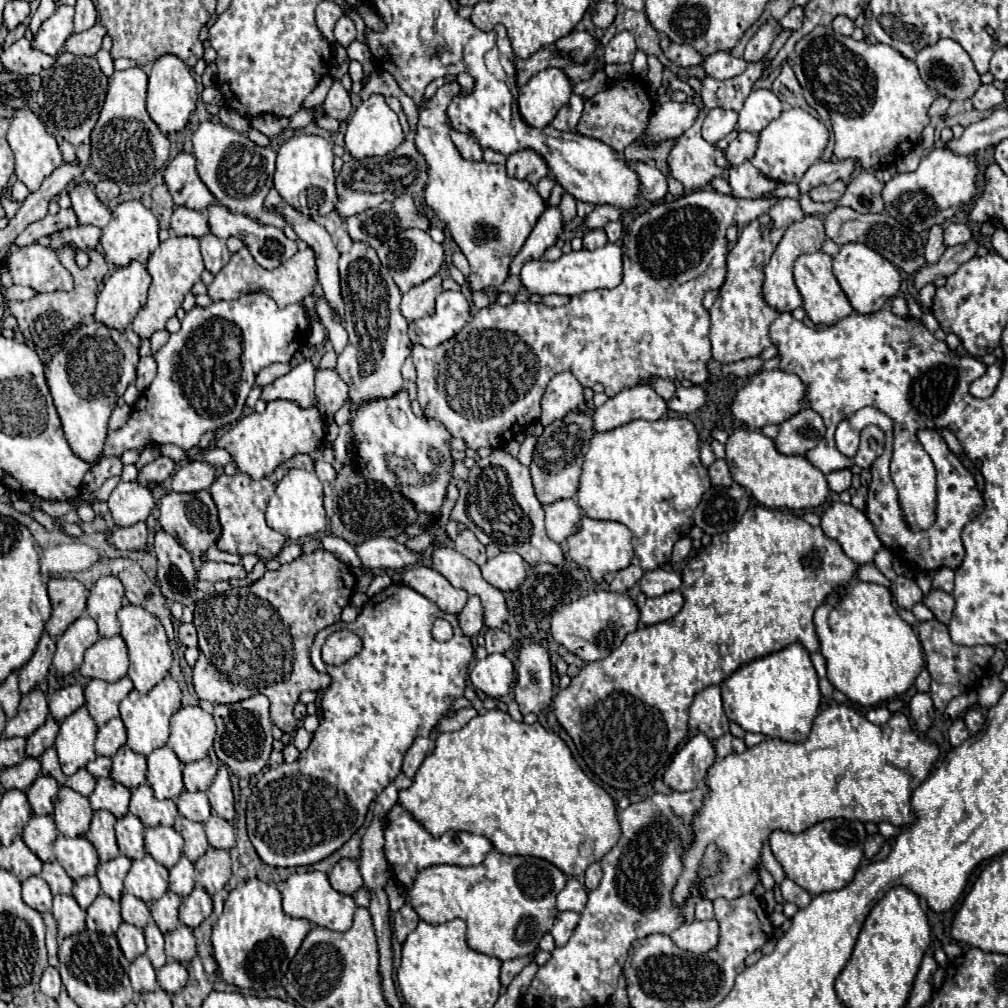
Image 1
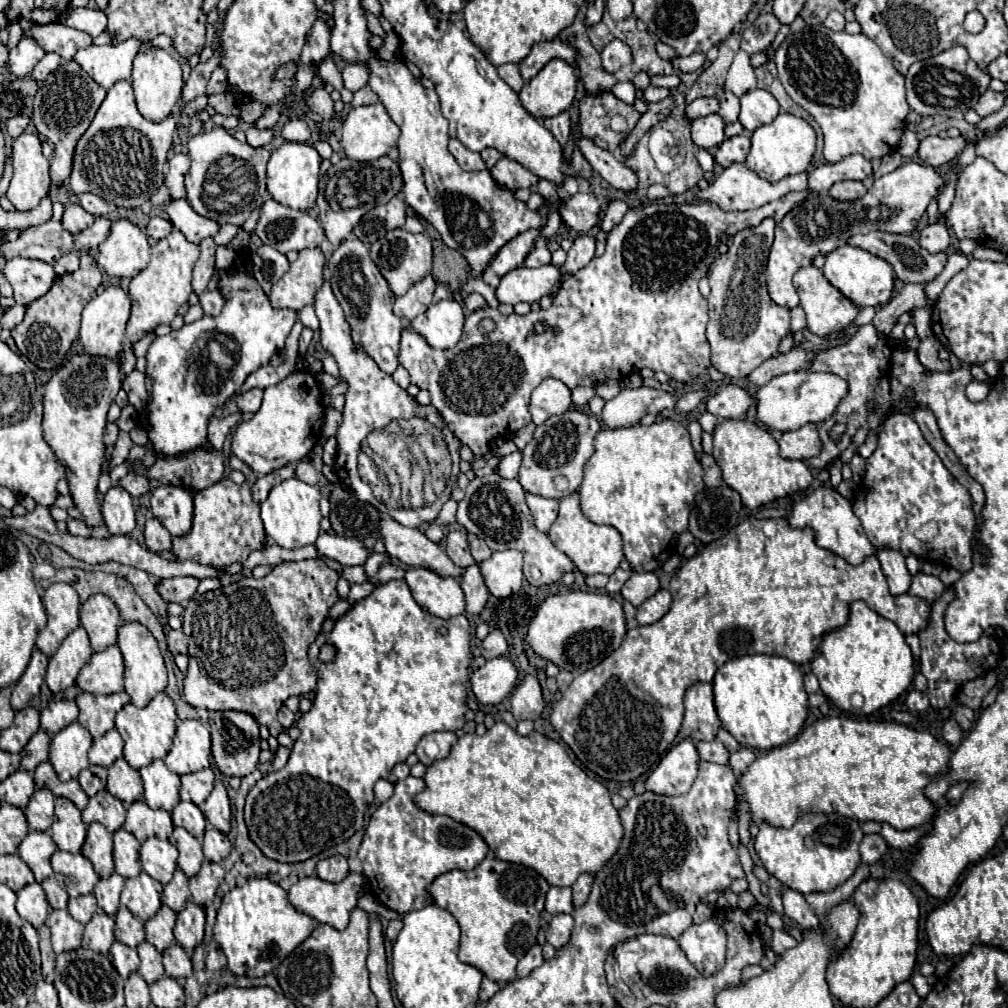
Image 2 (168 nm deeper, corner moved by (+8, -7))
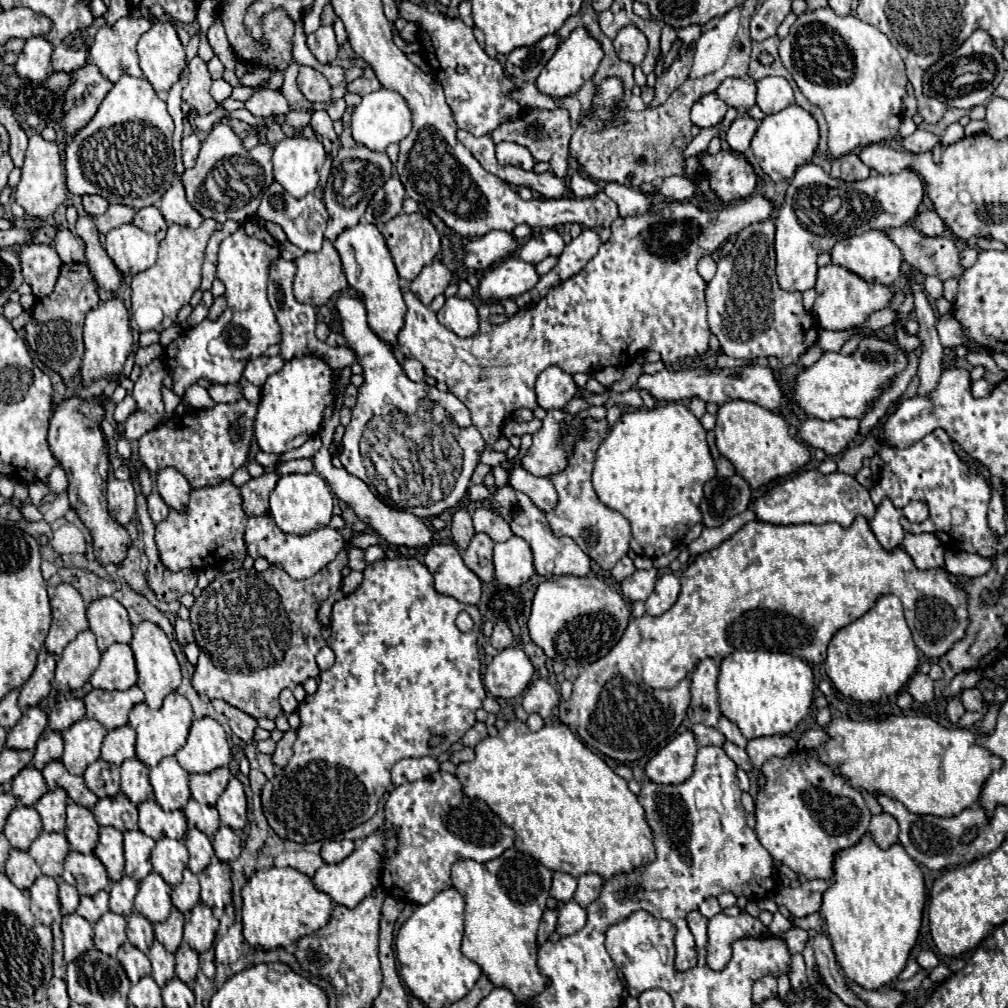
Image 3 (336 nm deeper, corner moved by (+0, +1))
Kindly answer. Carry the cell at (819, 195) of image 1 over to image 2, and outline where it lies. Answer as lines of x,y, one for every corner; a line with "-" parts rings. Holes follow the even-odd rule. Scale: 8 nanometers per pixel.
806,189
800,193
788,193
776,201
766,203
762,209
744,213
726,213
714,203
644,203
650,205
650,215
646,207
630,209
624,219
608,233
606,251
602,257
594,257
584,269
568,277
554,297
550,309
530,311
526,315
502,315
498,309
480,309
466,317
462,339
452,349
432,349
420,335
412,333
408,327
402,331
400,343
400,365
406,367
410,379
420,389
426,389
432,397
432,407
442,415
454,437
472,449
476,457
482,457
494,439
502,435
514,435
518,429
532,423
528,413
530,393
540,385
542,379
554,377
566,381
570,389
578,385
596,387
606,379
624,381
628,375
644,367
652,371
664,371
668,377
680,383
692,383
710,365
710,345
706,339
708,307
706,299
698,293
698,281
706,277
718,243
728,235
730,229
758,225
766,217
778,223
796,207
800,201
816,195
-
488,317
494,321
494,331
484,335
480,331
480,321

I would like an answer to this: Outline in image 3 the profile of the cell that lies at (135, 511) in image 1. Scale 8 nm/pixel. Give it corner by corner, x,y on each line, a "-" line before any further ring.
110,481
106,487
106,501
108,501
108,511
110,517
116,519
120,525
126,525
132,521
136,513
136,503
134,503
134,487
132,481

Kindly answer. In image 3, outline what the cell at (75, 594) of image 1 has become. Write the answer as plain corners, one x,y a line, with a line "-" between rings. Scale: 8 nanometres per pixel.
68,583
56,587
56,595
52,597
50,605
52,605
52,627
46,637
46,649
52,655
60,655
78,633
88,629
86,605
80,593

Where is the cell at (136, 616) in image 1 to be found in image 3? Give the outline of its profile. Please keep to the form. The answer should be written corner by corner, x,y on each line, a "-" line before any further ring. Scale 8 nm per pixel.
142,621
138,627
134,627
134,639
130,643
132,651
134,651
134,659
136,659
136,669
138,669
138,687
144,691
146,695
146,705
150,709
160,709
164,697
172,691
178,689
180,681
182,681
182,673
180,673
180,665
176,661
176,655
170,647
170,641
166,637
166,633
150,621

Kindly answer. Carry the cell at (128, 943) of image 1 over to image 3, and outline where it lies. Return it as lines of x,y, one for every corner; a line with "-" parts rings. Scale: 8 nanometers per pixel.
124,943
124,945
118,949
116,959
118,959
118,963
124,967
130,983
138,983
142,977
146,977
146,975
152,973
148,957
146,957
142,951
138,951
134,945
130,945
130,943

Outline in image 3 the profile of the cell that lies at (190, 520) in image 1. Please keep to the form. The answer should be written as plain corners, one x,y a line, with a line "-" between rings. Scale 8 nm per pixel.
164,467
164,469
158,473
156,487
158,487
160,497
166,501
168,507
172,507
172,509
176,509
176,511
182,511
184,505
188,503
190,485
188,485
186,477
184,477
182,473
178,473
176,469

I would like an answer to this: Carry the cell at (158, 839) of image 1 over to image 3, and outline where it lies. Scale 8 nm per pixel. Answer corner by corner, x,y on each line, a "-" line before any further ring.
168,837
160,839
152,849
152,865
168,885
178,885
182,881
182,871
188,865
186,845

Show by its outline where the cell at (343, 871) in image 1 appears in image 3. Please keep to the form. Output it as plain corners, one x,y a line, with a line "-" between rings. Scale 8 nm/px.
342,839
342,841
326,841
322,845
322,859
326,863
340,863
342,859
346,859
350,853
354,851
354,843
350,839

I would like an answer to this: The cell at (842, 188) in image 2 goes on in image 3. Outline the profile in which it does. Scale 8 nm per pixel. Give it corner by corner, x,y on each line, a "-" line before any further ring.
848,153
848,155
832,161
830,175
840,177
844,181
860,181
870,175
870,169
858,159
856,153

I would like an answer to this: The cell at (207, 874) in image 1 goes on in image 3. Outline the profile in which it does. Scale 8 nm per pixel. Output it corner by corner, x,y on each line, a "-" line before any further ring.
212,857
210,865
198,875
202,893
200,901
208,907
226,907
232,903
232,881
230,881
230,865

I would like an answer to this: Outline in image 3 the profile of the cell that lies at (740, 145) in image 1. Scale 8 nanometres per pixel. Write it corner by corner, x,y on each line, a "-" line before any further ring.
748,115
736,117
726,133
726,141
732,147
732,151
748,153
750,141
752,141
756,129
758,129
758,121
754,121
752,117
748,117

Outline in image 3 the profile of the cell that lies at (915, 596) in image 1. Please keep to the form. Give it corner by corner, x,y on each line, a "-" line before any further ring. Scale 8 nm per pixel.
882,499
876,505
876,515
870,521
870,527
872,527
874,535
878,537
878,541
882,543
882,547
894,549
894,547
902,545
904,529
900,525
900,511
892,505
892,501

